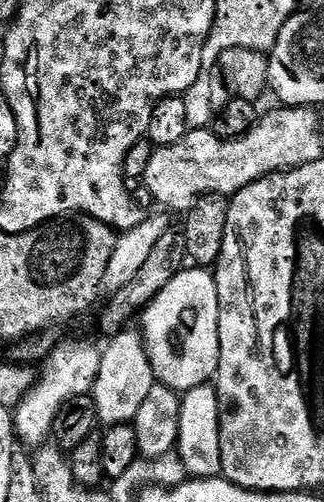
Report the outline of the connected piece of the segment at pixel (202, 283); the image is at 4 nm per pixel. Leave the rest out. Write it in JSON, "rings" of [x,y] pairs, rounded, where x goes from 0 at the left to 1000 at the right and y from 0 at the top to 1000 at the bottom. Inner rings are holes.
{"rings":[[[574,532],[478,588],[478,596],[448,610],[432,625],[432,669],[448,681],[448,701],[460,705],[460,729],[472,733],[475,753],[494,765],[537,779],[580,779],[608,767],[636,765],[667,745],[676,675],[670,673],[670,556],[642,534]]]}

